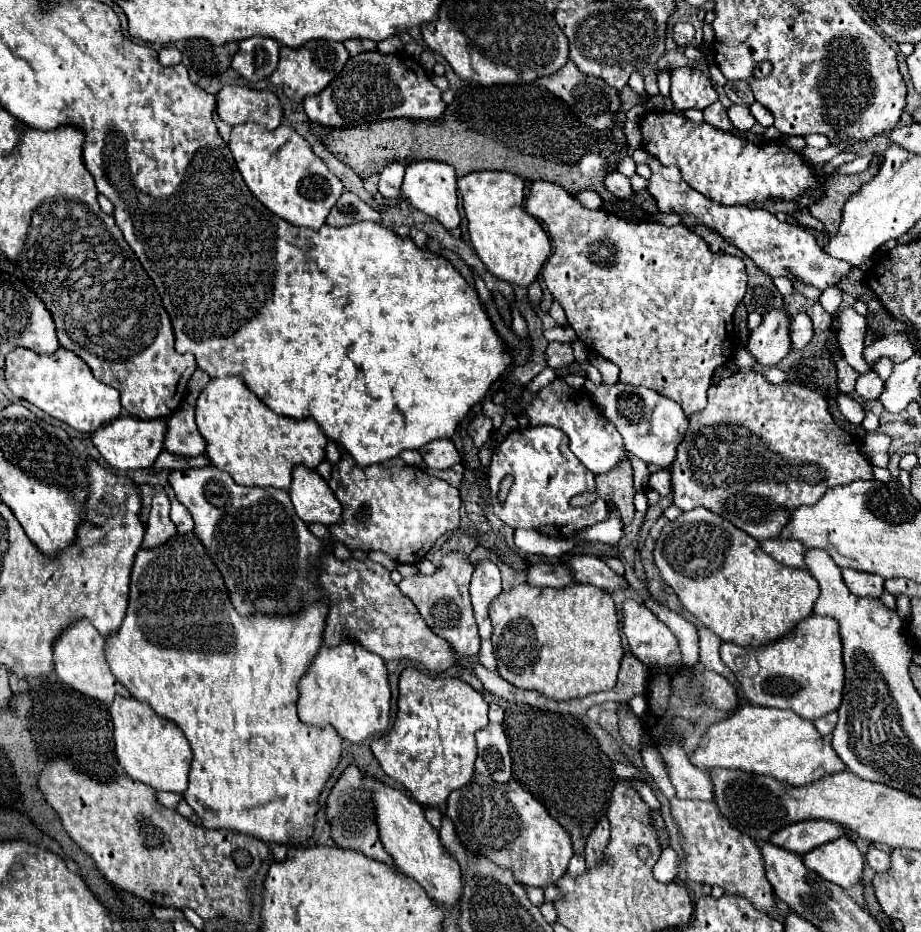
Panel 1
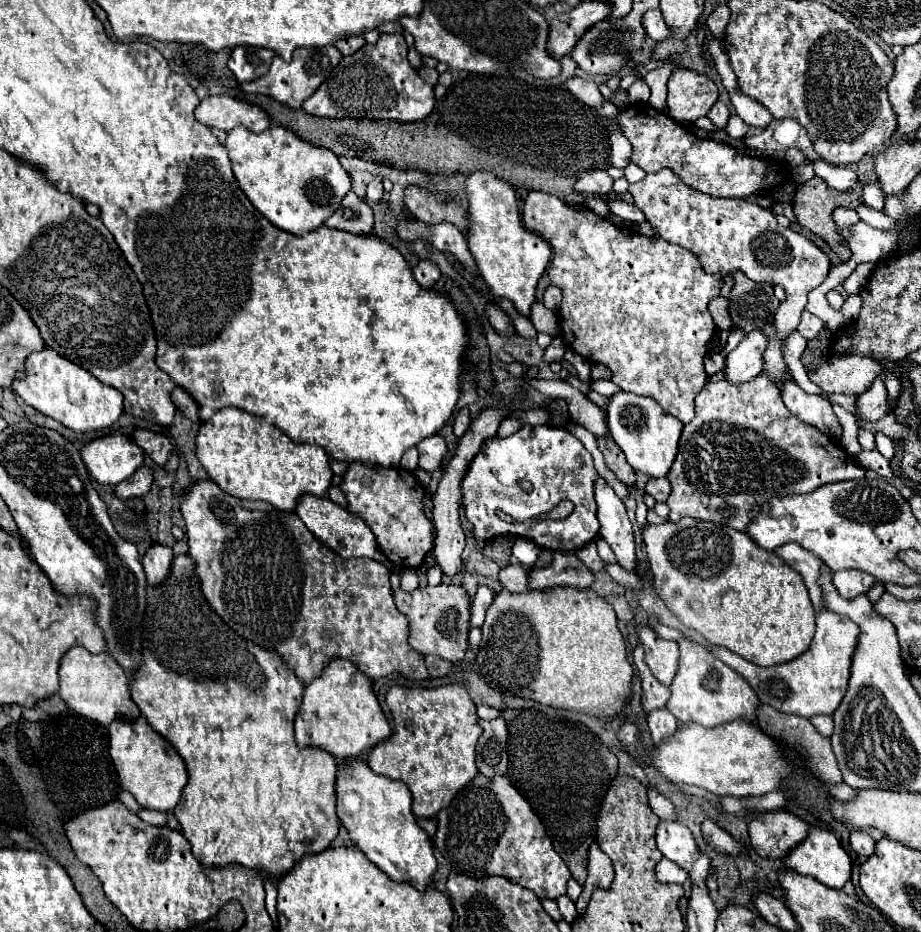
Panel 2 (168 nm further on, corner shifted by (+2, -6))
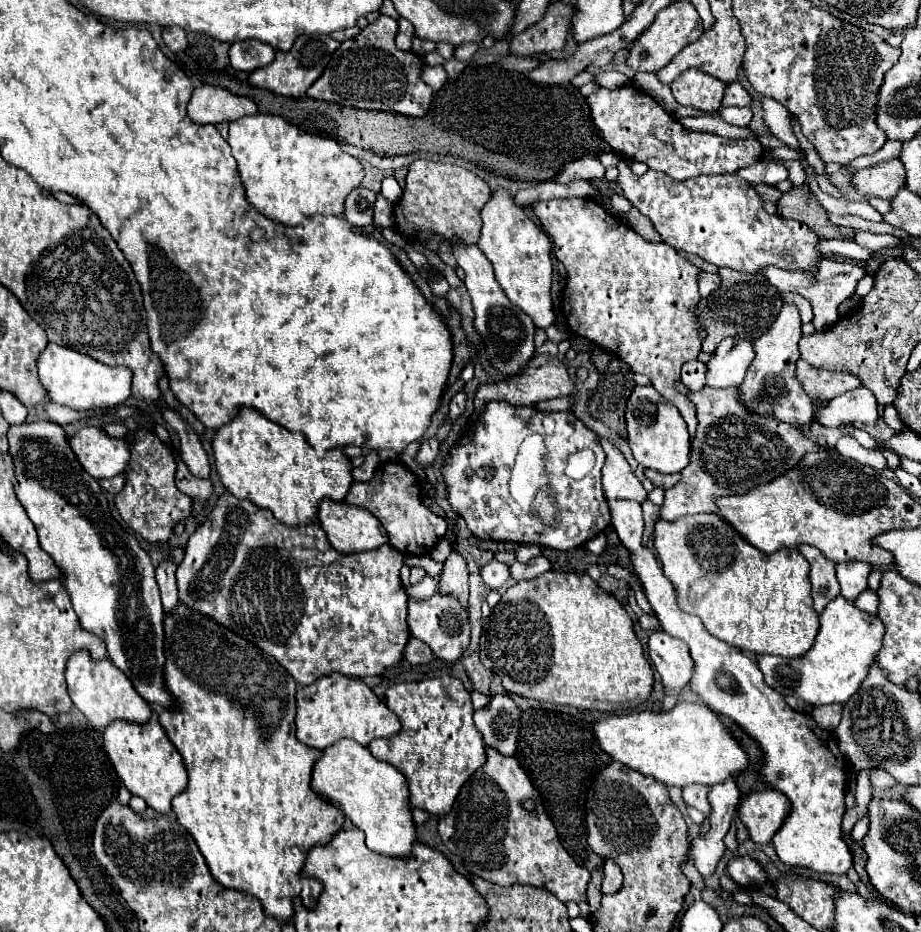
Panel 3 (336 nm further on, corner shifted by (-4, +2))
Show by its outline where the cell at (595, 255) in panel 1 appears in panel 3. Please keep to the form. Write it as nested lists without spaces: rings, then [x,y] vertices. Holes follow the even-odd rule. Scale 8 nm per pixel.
[[[590,198],[534,202],[532,210],[568,272],[562,302],[568,330],[622,358],[632,372],[648,376],[652,386],[680,410],[694,436],[698,424],[694,402],[676,390],[676,382],[682,364],[698,360],[706,338],[696,312],[700,268],[664,242],[644,240]]]

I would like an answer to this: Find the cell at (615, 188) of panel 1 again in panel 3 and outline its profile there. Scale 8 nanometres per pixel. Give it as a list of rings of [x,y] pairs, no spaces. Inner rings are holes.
[[[580,158],[570,162],[562,174],[558,174],[554,180],[568,184],[572,180],[596,180],[596,178],[604,178],[606,168],[596,160],[596,158]]]

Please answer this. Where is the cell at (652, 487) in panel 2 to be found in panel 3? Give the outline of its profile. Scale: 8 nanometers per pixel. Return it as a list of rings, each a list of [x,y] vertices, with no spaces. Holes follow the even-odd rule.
[[[646,470],[644,472],[646,478],[656,486],[656,488],[662,488],[662,490],[668,490],[672,488],[678,480],[680,480],[680,474],[662,474],[662,472],[656,472],[656,470]]]

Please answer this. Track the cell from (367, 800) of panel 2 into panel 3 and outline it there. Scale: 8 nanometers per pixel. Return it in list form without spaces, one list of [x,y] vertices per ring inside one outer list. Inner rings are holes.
[[[340,740],[326,748],[322,752],[322,758],[314,766],[312,774],[312,790],[320,796],[324,796],[334,806],[340,806],[340,810],[354,822],[356,828],[360,828],[366,834],[366,846],[368,850],[376,854],[384,854],[390,858],[410,858],[412,846],[416,842],[416,824],[412,820],[412,808],[410,808],[410,792],[406,776],[396,770],[394,766],[376,760],[368,748],[360,746],[354,740]]]

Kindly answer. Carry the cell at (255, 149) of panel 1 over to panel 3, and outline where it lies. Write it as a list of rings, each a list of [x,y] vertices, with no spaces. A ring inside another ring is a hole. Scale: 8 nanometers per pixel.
[[[254,114],[254,116],[244,116],[240,120],[230,122],[228,144],[232,146],[232,156],[238,160],[240,180],[246,188],[246,196],[248,196],[250,204],[266,218],[286,224],[286,226],[298,226],[314,214],[340,216],[344,210],[346,196],[356,186],[360,186],[360,182],[364,178],[362,164],[356,158],[352,158],[350,154],[342,152],[338,142],[334,142],[334,140],[326,142],[326,138],[308,134],[308,132],[296,128],[294,124],[286,122],[282,116]]]

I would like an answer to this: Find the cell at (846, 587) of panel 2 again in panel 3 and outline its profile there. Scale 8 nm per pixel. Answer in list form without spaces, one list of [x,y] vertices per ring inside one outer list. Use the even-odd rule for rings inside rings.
[[[840,562],[836,566],[836,574],[838,574],[838,582],[842,586],[842,596],[846,600],[854,600],[860,592],[864,592],[868,588],[866,580],[872,572],[872,564],[866,562]]]

